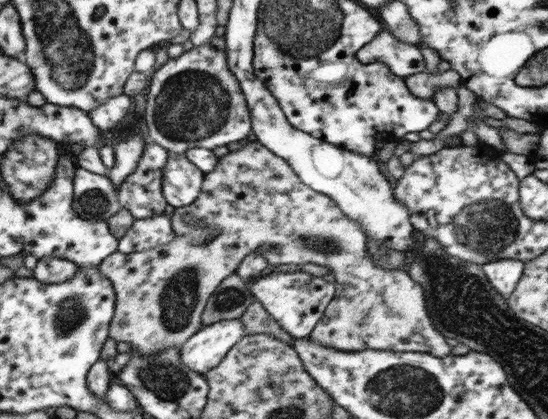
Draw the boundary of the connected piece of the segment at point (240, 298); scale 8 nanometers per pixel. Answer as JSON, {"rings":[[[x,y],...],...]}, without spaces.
{"rings":[[[236,273],[226,277],[212,292],[203,311],[203,325],[238,319],[255,300],[247,282]]]}

